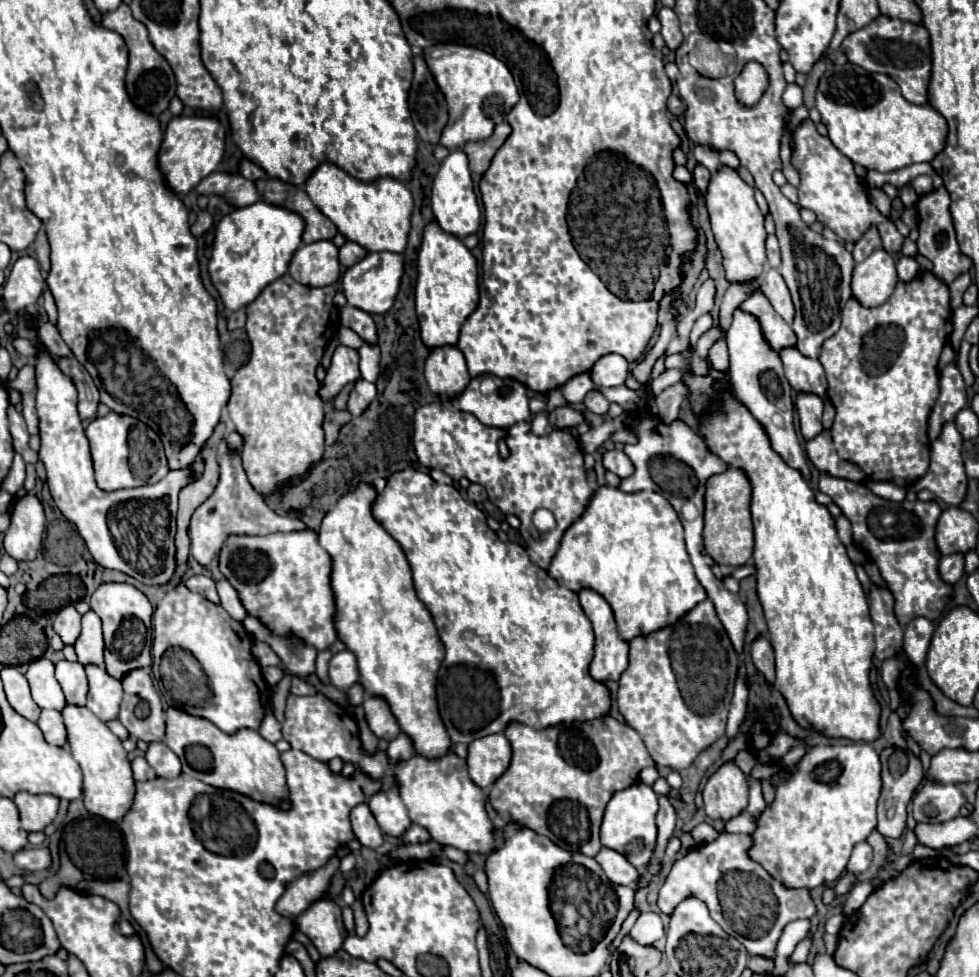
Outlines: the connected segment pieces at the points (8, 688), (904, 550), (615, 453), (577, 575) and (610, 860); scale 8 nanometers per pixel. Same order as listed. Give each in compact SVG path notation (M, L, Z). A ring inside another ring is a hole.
M28 664L6 666L2 669L2 681L4 681L6 697L14 707L14 711L18 711L22 717L30 721L36 721L40 715L40 707L30 697L30 687L25 677L27 669Z
M820 475L820 491L830 495L840 507L844 517L852 523L852 539L862 547L878 565L880 575L888 583L894 595L894 613L898 623L904 627L916 617L926 617L936 621L944 607L950 603L954 589L940 579L938 561L940 553L936 547L936 523L942 513L936 501L888 501L874 495L866 485Z
M620 449L606 451L606 455L604 455L604 467L606 467L608 471L612 471L614 475L618 475L620 479L630 477L630 475L634 473L634 465L632 465L630 459L626 457L626 453L620 451Z
M600 487L594 493L586 513L564 533L560 549L554 555L548 573L558 581L558 585L570 591L592 589L600 593L612 607L618 633L624 641L632 641L640 635L646 637L662 627L674 625L684 613L706 599L706 591L696 579L690 557L686 553L678 513L668 503L668 499L656 491L624 493L614 487Z
M602 847L600 853L596 855L596 861L604 869L606 877L616 885L630 885L630 883L636 883L636 879L638 879L636 867L632 867L624 855L620 855L612 849Z

